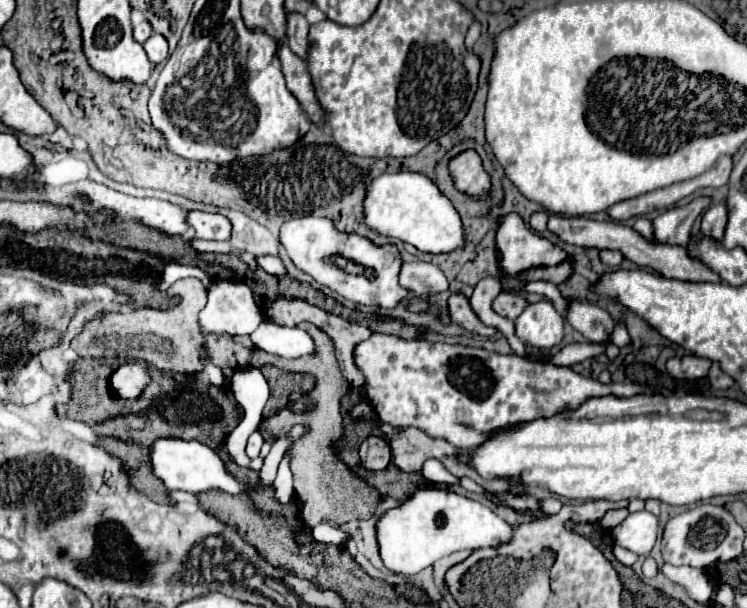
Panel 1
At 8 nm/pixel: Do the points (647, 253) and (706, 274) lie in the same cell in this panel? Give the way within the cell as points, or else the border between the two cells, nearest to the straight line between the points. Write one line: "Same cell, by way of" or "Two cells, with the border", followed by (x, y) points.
Same cell, by way of (677, 262)

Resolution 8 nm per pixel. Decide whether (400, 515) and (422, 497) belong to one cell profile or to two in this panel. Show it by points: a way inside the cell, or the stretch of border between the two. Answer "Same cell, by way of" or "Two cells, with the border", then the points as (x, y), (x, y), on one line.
Same cell, by way of (412, 509)

